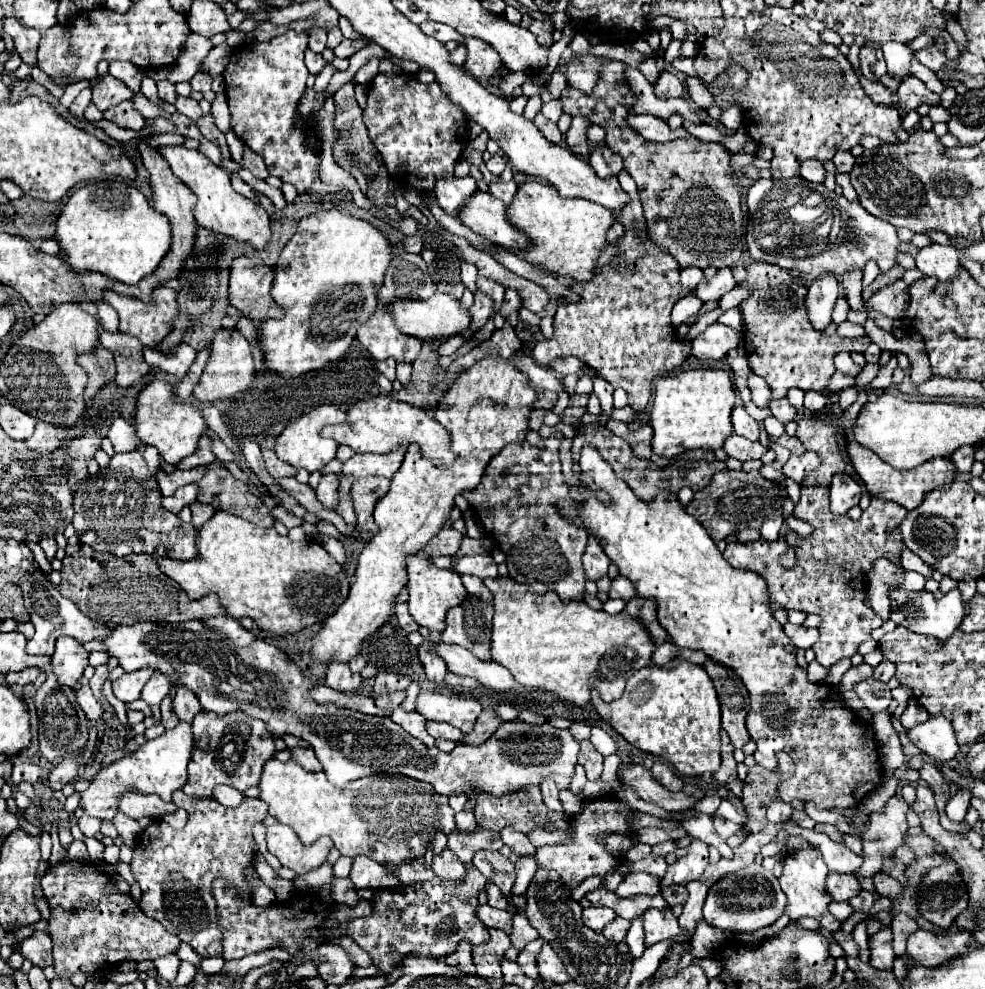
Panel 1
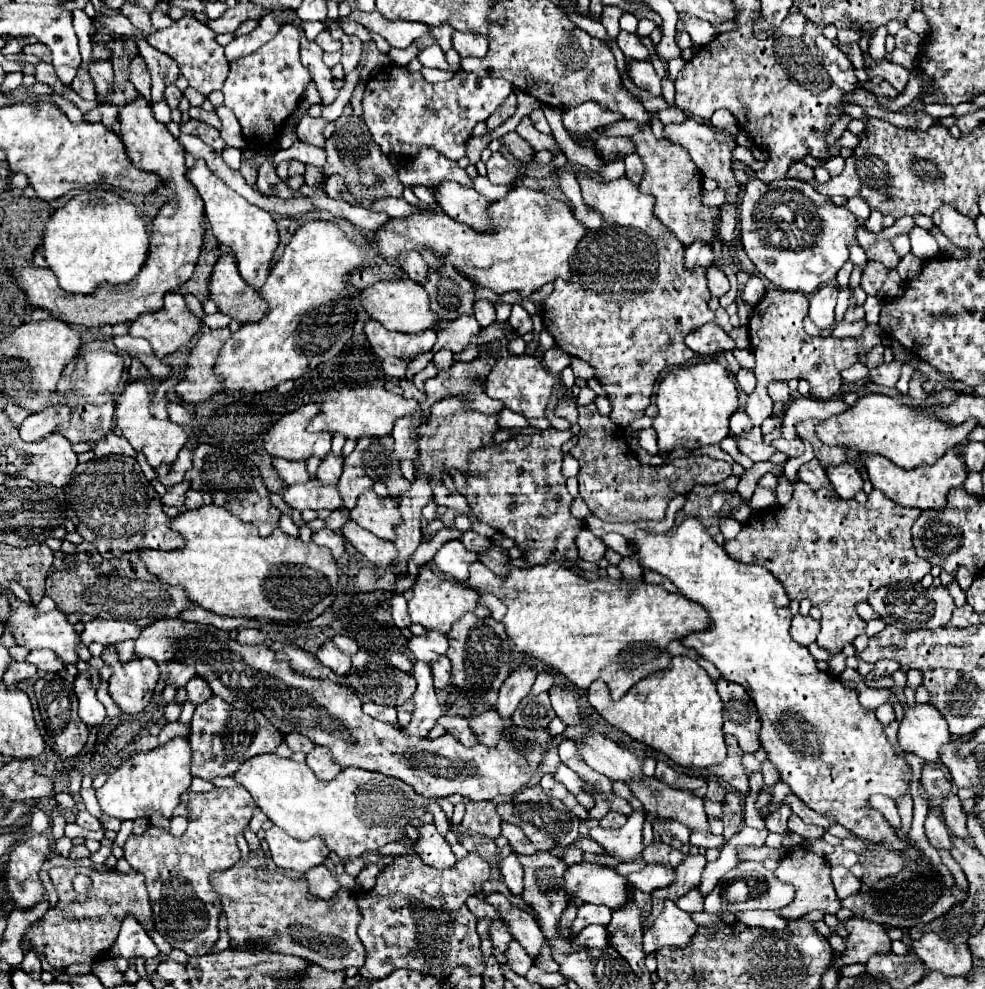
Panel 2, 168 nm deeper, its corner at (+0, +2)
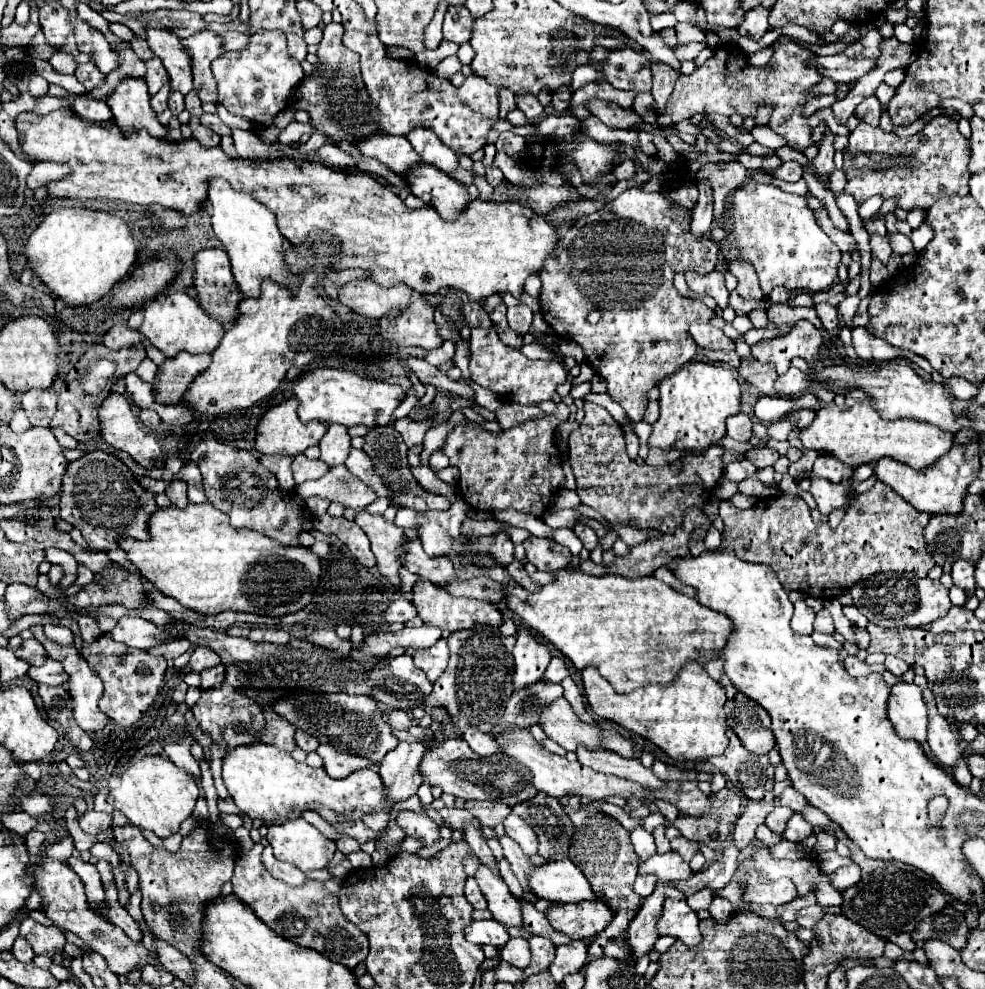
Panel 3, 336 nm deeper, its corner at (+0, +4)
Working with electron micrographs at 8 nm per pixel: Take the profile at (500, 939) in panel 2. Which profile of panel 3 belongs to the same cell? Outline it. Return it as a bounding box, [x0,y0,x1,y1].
[465,920,509,946]

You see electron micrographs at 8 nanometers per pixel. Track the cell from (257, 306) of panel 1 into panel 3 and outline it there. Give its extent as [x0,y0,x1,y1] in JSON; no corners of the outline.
[195,248,243,322]

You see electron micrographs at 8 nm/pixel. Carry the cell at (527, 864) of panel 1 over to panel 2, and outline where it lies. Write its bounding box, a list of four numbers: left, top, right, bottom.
[501,854,523,894]

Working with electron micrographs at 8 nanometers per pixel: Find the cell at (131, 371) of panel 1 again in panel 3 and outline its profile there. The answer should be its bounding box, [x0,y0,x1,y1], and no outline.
[135,357,158,384]

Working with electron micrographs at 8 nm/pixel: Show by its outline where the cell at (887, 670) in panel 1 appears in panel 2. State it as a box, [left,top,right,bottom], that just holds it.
[867,660,901,680]

